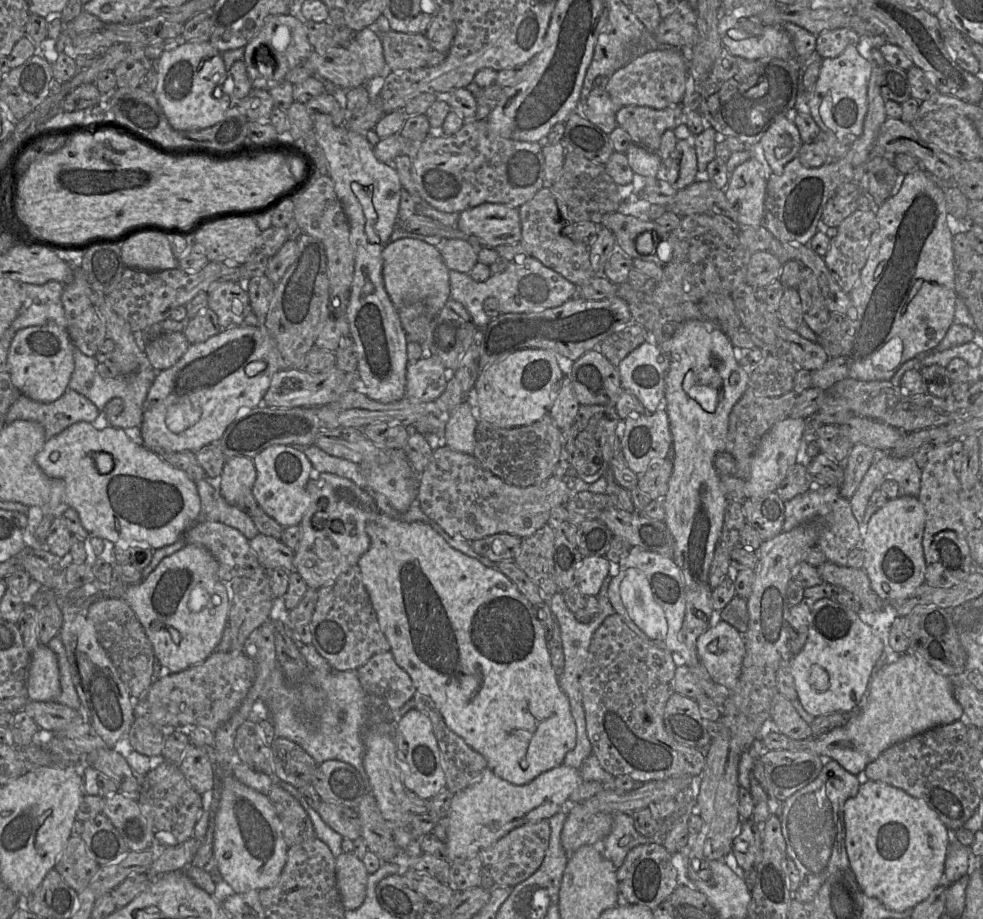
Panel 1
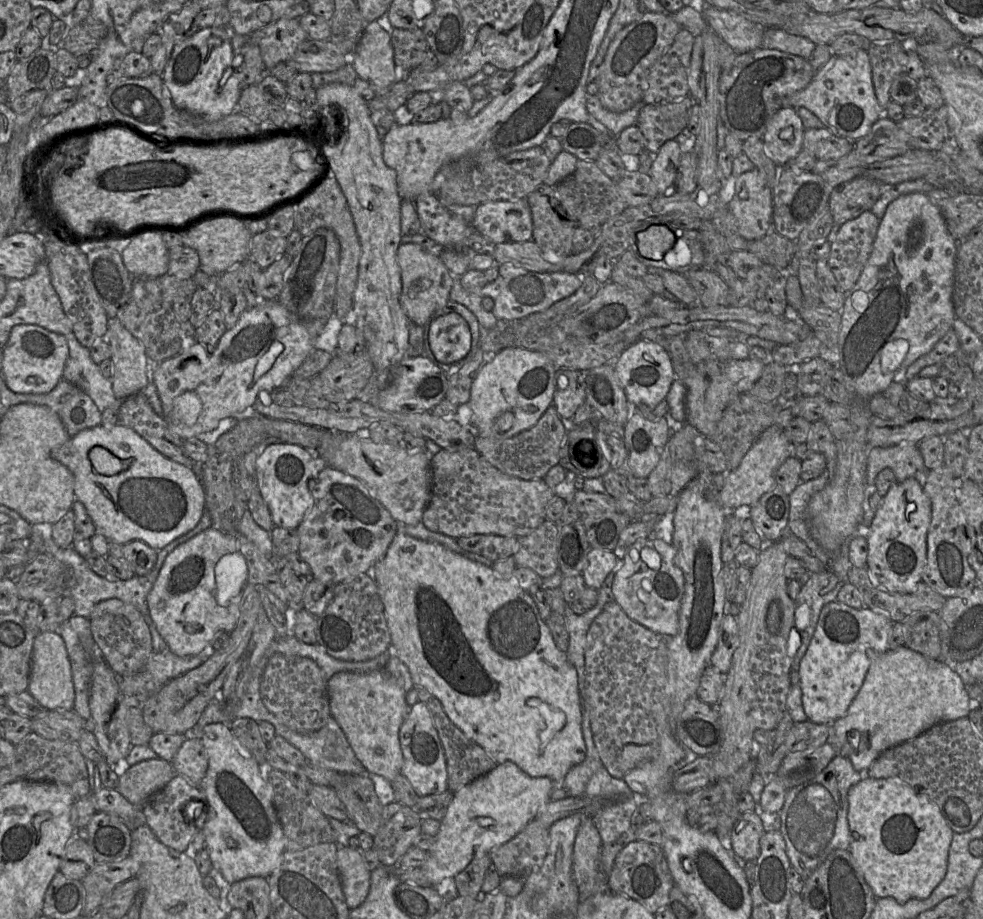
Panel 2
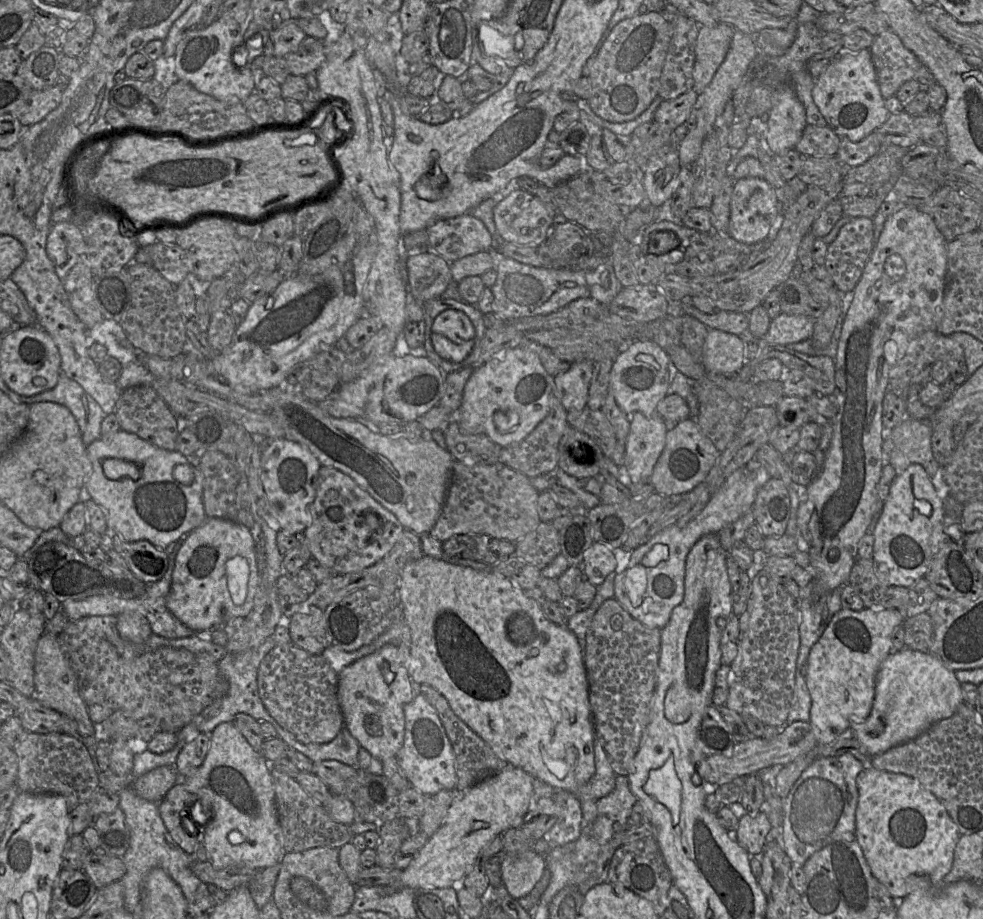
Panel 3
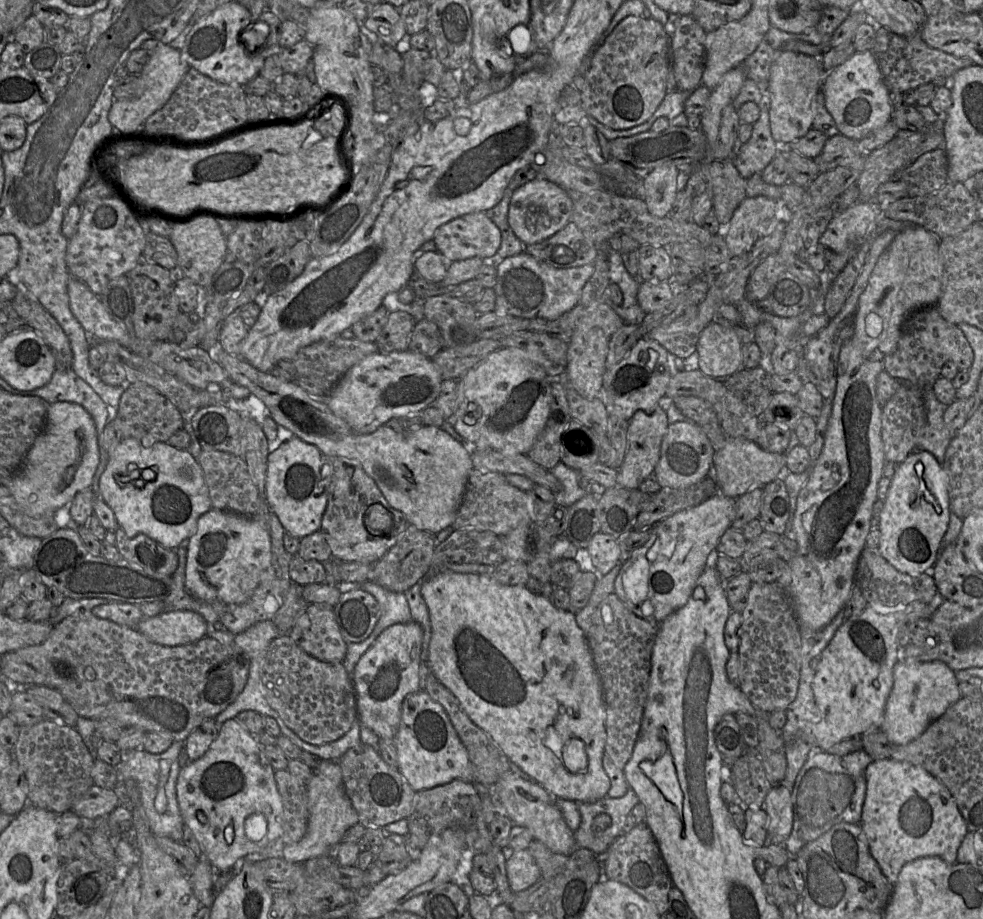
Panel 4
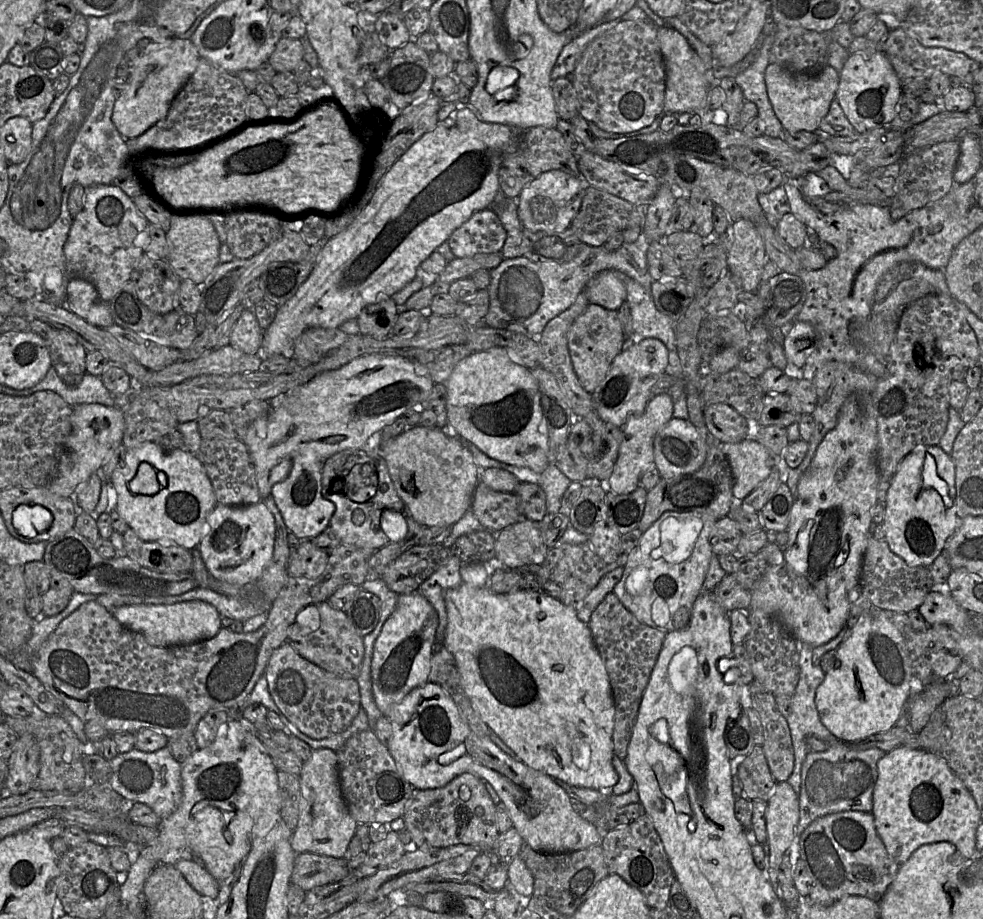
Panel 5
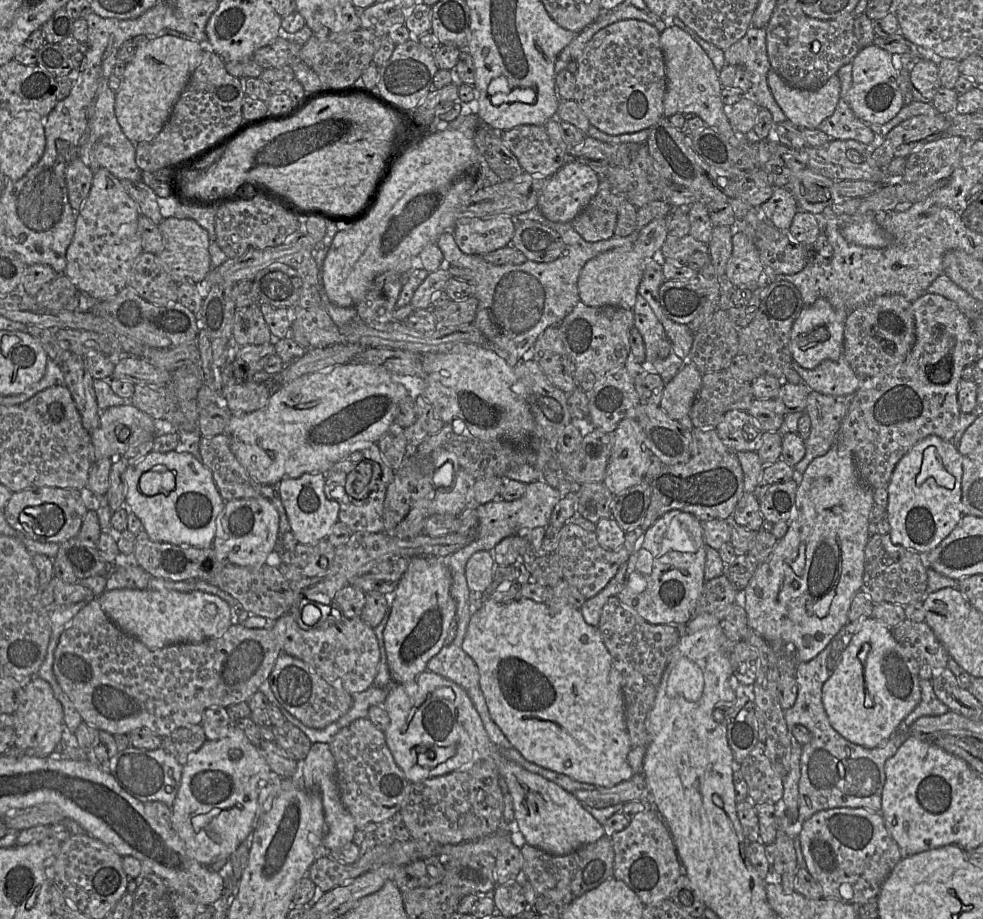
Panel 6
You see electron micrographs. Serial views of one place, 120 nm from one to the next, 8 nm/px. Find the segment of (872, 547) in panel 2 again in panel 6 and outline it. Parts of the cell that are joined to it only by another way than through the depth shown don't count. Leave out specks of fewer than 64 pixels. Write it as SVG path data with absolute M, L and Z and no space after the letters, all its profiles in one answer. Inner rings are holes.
M936 435L916 444L897 463L888 484L886 518L893 544L928 554L959 524L962 514L962 457L956 446Z

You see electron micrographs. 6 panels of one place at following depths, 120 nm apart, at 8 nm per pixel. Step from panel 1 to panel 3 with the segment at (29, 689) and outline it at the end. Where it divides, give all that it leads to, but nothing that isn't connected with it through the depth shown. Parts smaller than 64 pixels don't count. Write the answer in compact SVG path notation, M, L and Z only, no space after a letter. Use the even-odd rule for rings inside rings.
M44 632L38 639L34 655L34 683L33 698L43 706L84 725L86 734L93 736L96 733L95 724L88 715L88 706L80 696L76 675L57 639L57 635Z

